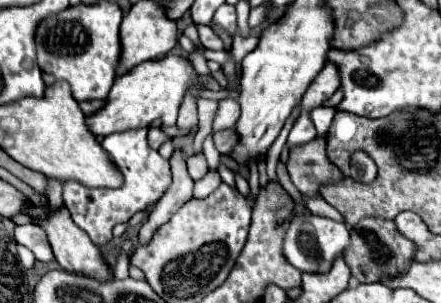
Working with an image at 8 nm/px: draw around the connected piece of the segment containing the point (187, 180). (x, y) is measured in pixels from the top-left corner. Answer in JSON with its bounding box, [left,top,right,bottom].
[140,149,194,243]

